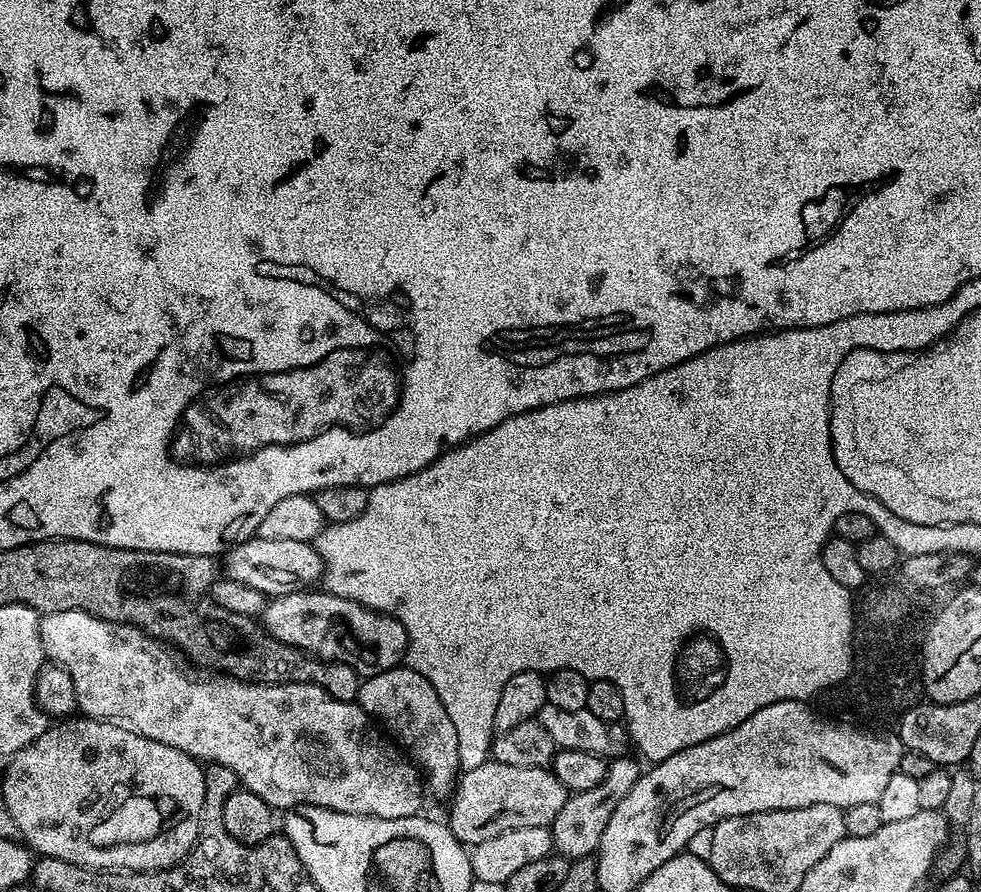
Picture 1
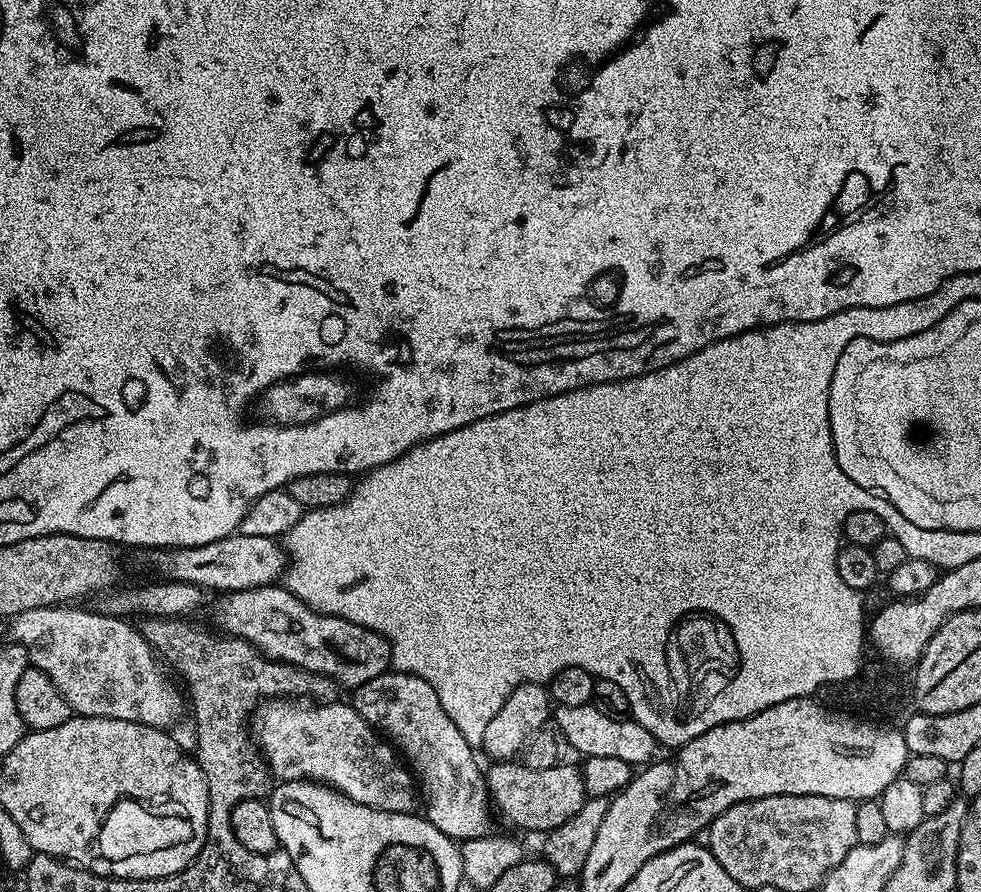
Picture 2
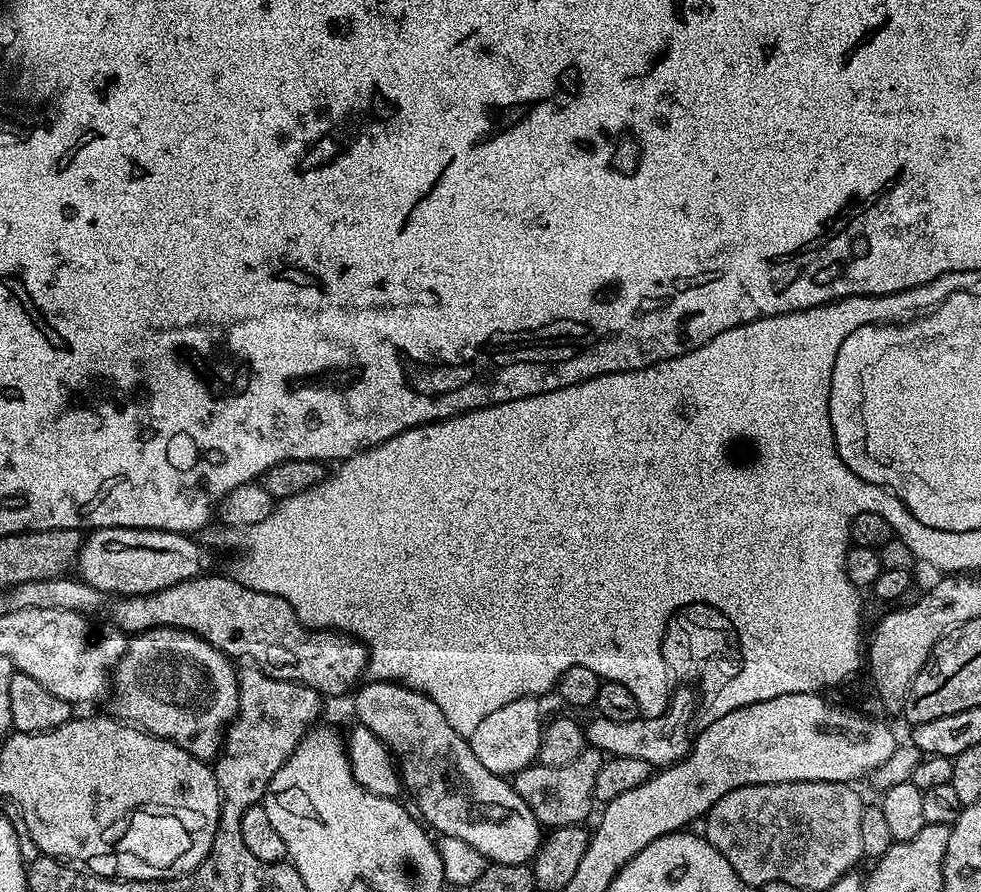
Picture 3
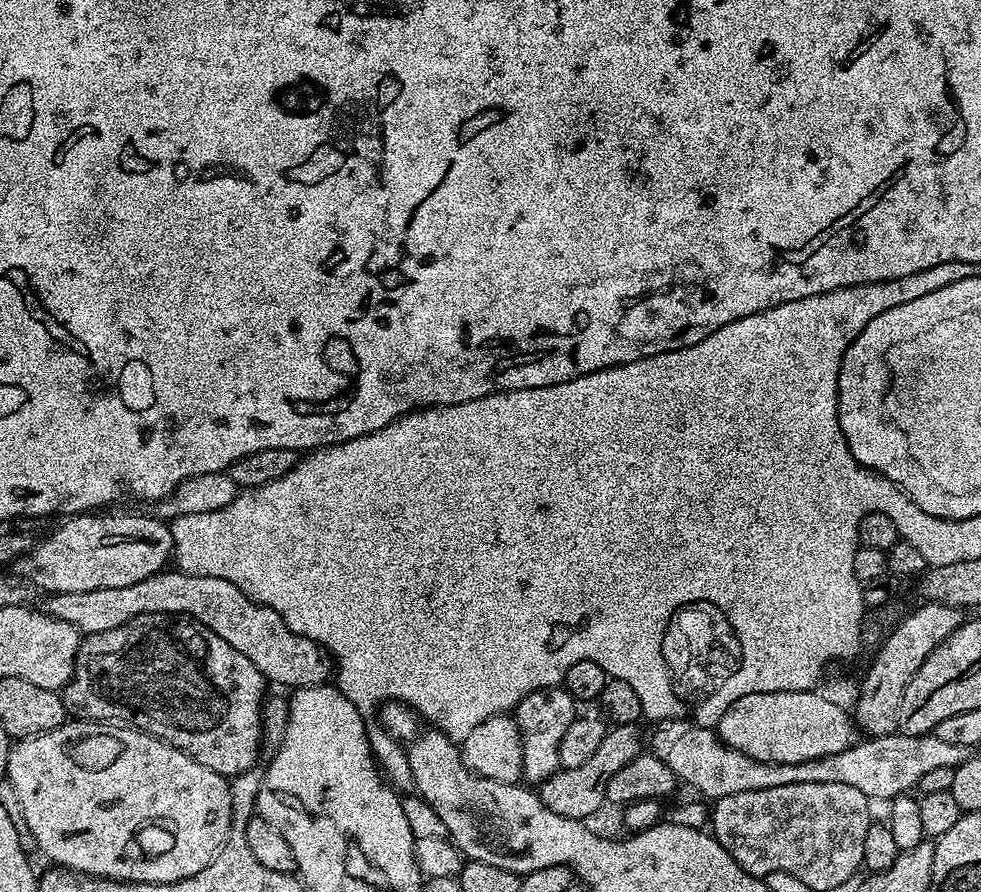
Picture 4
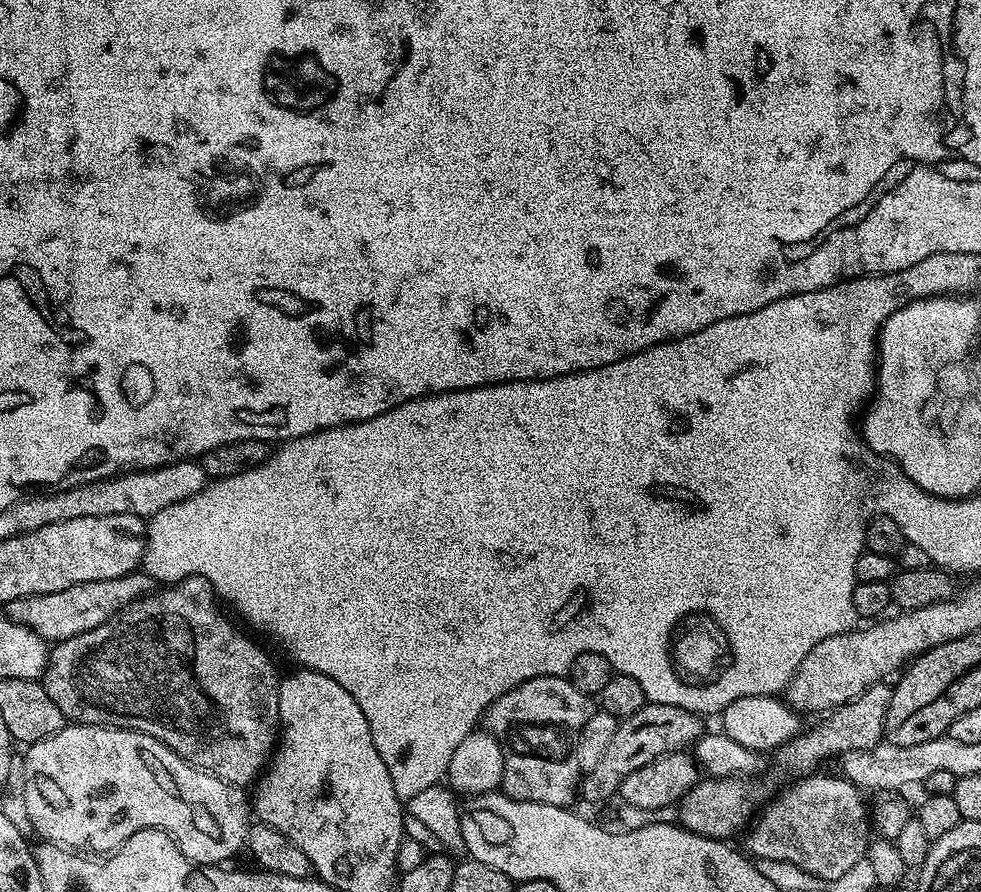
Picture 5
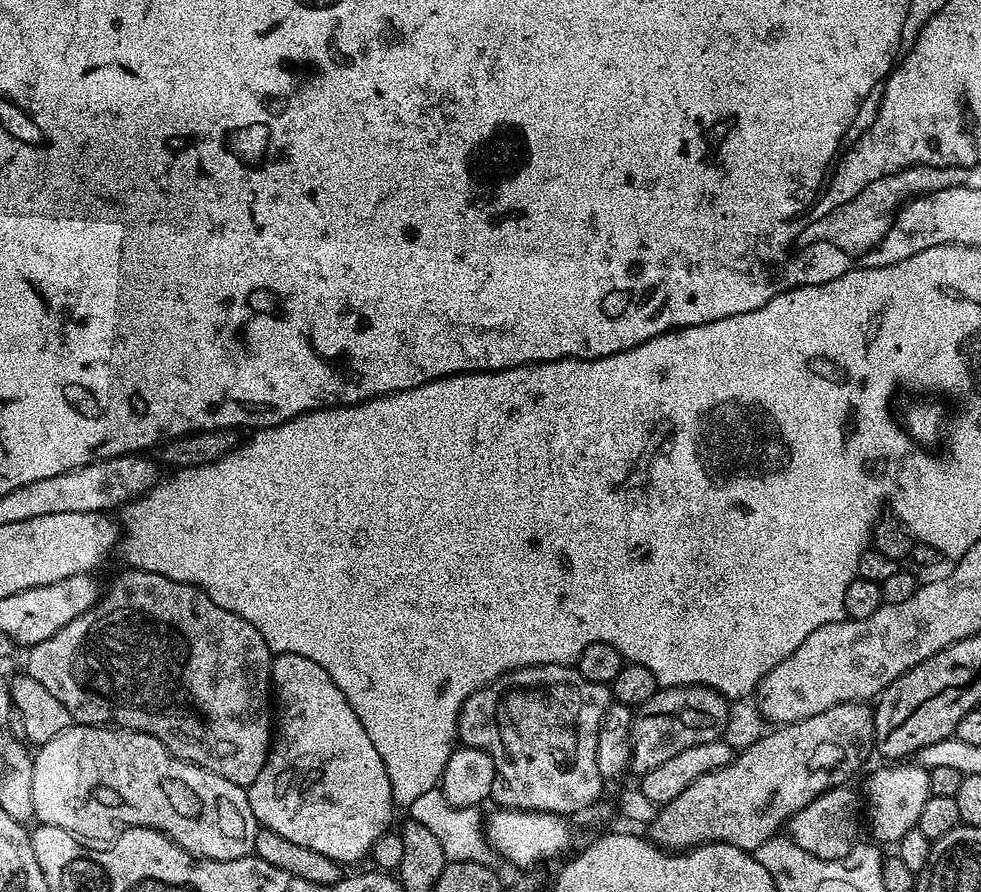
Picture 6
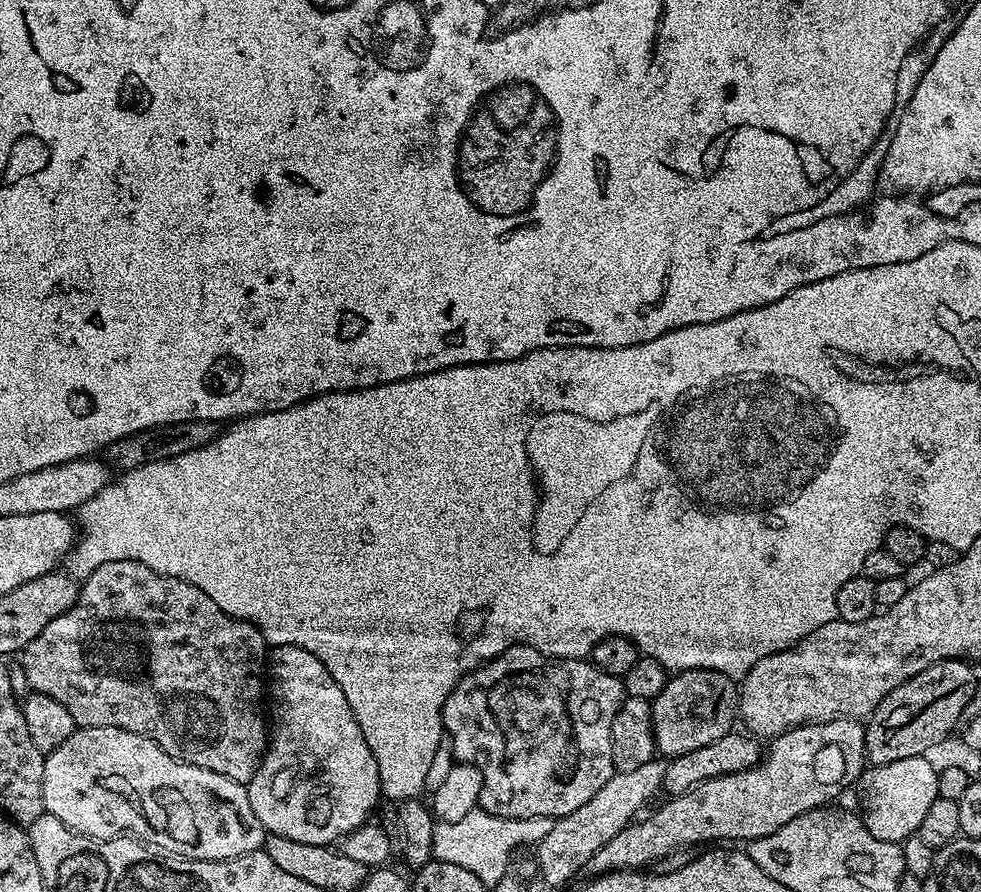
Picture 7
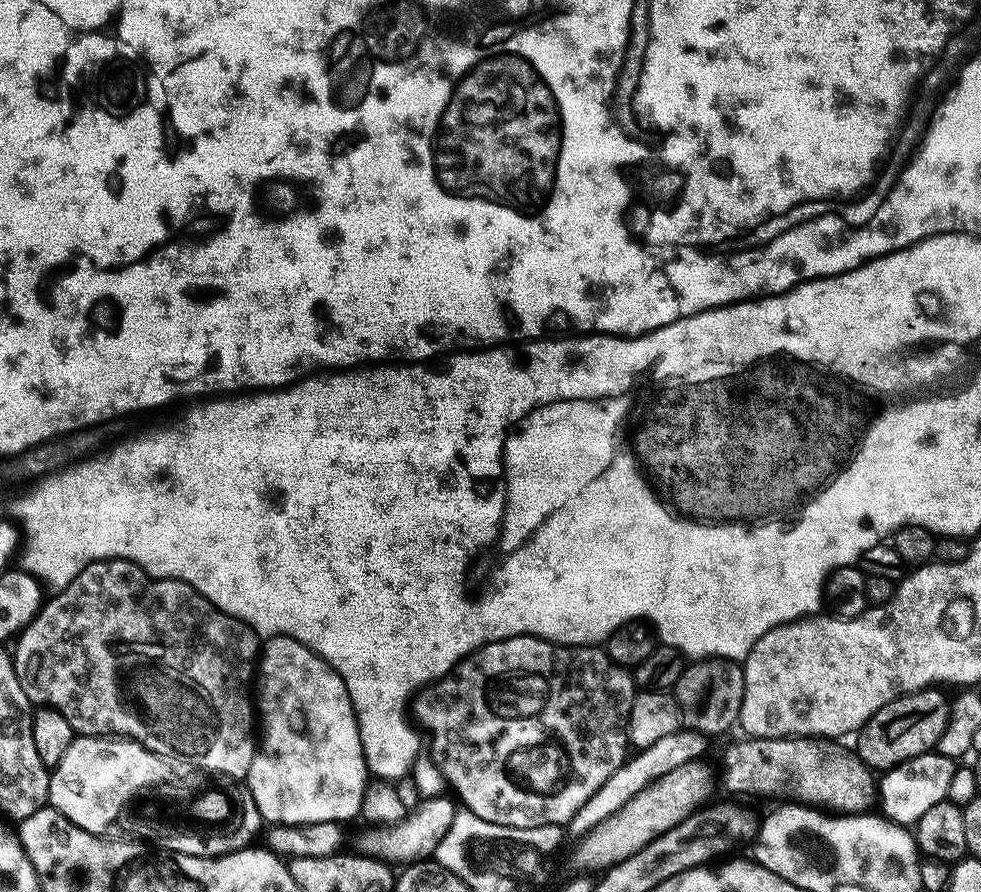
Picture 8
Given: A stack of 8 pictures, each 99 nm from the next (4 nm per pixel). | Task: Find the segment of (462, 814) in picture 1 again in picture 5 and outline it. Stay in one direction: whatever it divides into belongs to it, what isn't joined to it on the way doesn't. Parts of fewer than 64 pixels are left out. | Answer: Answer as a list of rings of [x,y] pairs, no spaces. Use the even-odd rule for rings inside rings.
[[[645,703],[644,708],[638,710],[638,714],[625,716],[617,723],[614,739],[610,741],[606,754],[602,754],[598,766],[594,766],[594,770],[583,773],[578,789],[579,799],[600,804],[611,796],[615,797],[626,774],[646,766],[646,762],[654,762],[654,758],[691,749],[696,741],[705,735],[704,724],[705,721],[701,717],[694,712],[687,712],[685,708]]]

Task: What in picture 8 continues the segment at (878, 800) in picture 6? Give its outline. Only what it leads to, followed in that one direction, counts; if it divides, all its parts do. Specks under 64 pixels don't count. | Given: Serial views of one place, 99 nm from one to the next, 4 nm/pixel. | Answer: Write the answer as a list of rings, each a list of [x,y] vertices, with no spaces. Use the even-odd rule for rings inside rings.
[[[938,751],[923,752],[921,756],[910,758],[897,768],[887,769],[878,780],[878,804],[882,806],[883,815],[893,824],[905,826],[915,825],[917,820],[930,810],[930,806],[938,806],[938,802],[948,799],[950,778],[954,778],[957,761],[943,756]]]

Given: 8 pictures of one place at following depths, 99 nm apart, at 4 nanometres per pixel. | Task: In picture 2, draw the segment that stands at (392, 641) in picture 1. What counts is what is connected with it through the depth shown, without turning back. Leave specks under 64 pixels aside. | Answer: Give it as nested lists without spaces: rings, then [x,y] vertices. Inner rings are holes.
[[[267,584],[265,588],[225,592],[217,600],[220,601],[216,605],[211,605],[211,623],[223,635],[250,642],[272,660],[328,676],[341,689],[354,690],[362,682],[370,682],[370,678],[389,671],[392,647],[382,633],[346,622],[346,618],[314,612],[283,586]]]

